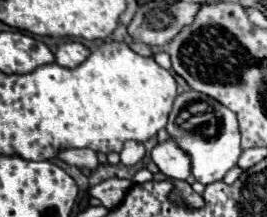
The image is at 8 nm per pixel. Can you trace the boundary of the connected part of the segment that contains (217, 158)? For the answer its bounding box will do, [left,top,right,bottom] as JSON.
[166,90,242,186]

